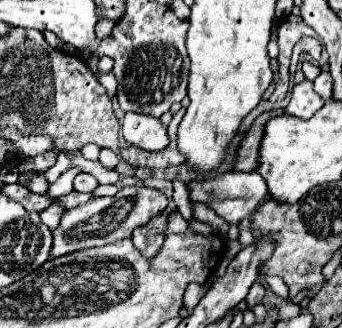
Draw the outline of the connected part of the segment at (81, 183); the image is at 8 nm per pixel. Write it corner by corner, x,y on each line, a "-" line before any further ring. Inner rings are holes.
78,173
76,179
74,179
74,189
76,191
92,193
96,187
98,187
98,181
92,175
88,175
88,173

